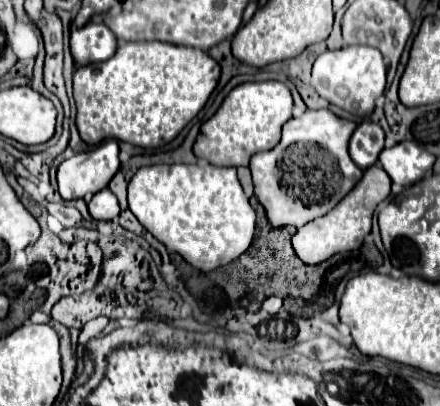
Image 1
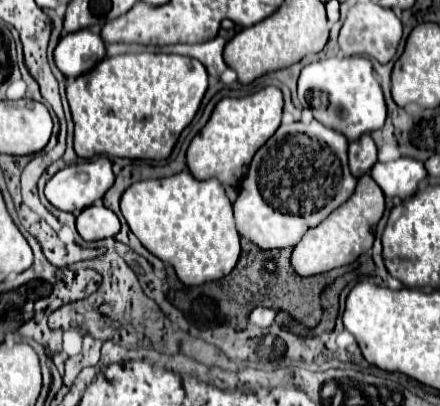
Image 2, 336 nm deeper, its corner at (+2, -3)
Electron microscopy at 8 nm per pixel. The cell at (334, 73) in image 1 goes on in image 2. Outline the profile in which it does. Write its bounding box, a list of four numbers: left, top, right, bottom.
[299,57,387,141]

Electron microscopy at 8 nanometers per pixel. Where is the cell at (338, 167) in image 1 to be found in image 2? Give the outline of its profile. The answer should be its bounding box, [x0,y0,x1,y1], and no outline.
[233,119,357,251]

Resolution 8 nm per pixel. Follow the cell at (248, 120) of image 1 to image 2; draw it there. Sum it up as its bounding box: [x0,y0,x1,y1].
[187,87,283,185]

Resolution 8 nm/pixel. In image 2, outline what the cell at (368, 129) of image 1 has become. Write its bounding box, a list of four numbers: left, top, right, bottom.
[349,135,377,177]

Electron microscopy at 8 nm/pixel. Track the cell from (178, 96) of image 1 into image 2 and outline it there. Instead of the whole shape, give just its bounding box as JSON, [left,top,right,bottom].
[67,53,207,161]

